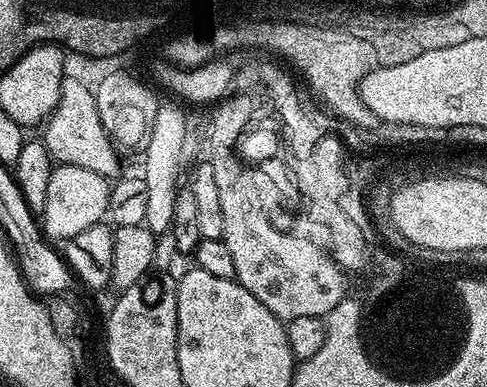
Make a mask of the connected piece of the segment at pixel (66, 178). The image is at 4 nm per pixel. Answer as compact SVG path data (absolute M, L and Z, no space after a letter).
M65 163L53 166L50 185L46 188L46 205L42 212L43 234L52 241L66 241L90 229L90 225L105 222L111 192L109 180L91 169Z

